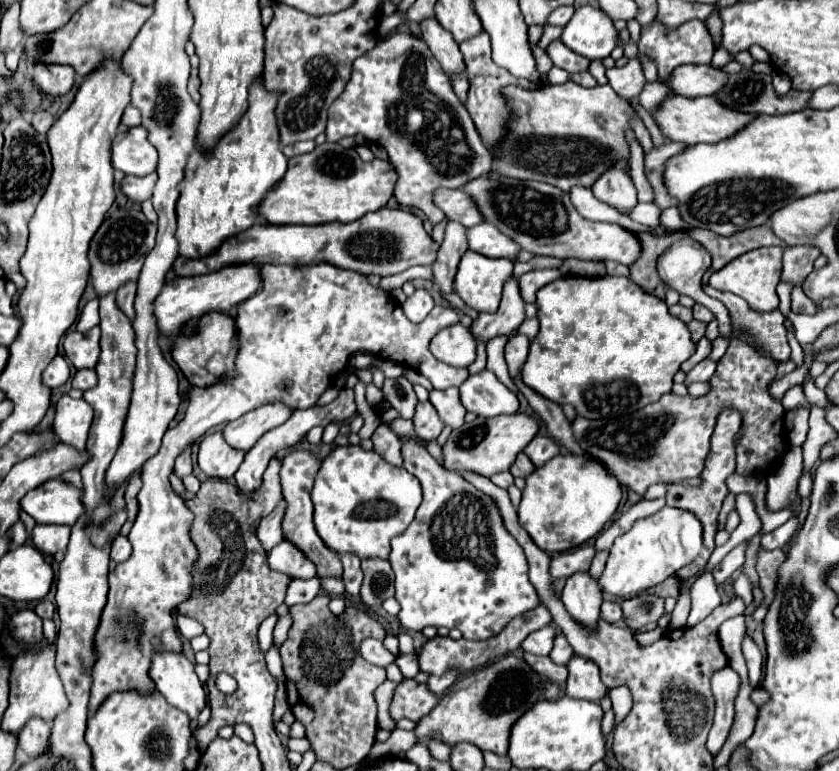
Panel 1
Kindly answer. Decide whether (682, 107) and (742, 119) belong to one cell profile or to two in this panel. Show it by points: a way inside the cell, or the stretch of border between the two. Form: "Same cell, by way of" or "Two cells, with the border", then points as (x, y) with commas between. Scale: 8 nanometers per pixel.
Same cell, by way of (721, 125)

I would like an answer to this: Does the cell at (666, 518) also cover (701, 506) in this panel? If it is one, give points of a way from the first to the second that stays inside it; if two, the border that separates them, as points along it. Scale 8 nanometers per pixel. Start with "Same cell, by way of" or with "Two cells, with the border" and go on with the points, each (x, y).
Two cells, with the border (666, 506), (691, 511), (702, 523), (702, 550), (700, 550), (698, 557), (690, 565), (679, 569), (676, 575)

